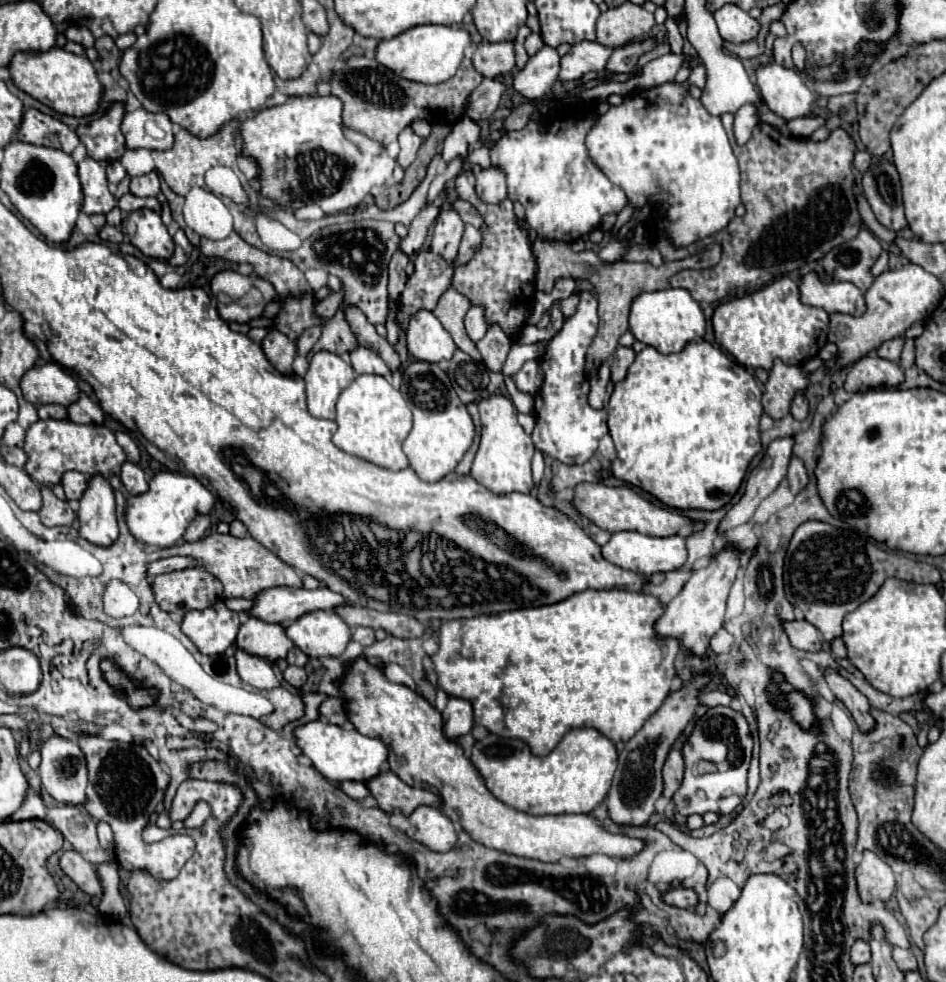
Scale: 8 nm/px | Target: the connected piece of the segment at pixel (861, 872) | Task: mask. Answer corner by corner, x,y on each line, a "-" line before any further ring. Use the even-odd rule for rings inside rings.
870,851
862,853
862,861
856,867
856,881
858,881
860,899
864,903
876,899
886,901
896,885
890,865
886,865
886,861
882,861
876,853

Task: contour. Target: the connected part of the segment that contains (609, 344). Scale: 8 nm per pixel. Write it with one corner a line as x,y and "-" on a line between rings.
536,239
532,245
534,257
536,257
536,289
550,293
554,283
562,277
576,277
576,279
588,279
594,289
598,291
598,315
600,315
600,327
598,327
598,335
594,339
594,343
588,349
588,365
592,363
592,369
598,369
604,361
598,359
606,359
610,357
616,347
618,347
618,339
628,331
628,313
630,313
630,305
632,301
644,293
644,291
658,291
658,289
666,289
670,285
670,277
676,275
682,269
708,269
714,267
720,261
720,253
722,247
720,243
712,243
708,245
704,251
690,255
686,259
680,261
666,261
660,267
654,267
650,263
624,263
624,261
614,261
614,263
606,263
602,261
594,251
582,251
582,253
574,253
572,247
568,243
558,243
558,241
544,241
544,239

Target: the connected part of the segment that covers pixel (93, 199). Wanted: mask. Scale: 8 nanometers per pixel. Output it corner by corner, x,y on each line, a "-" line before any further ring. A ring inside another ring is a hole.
90,157
78,163
78,177
82,185
82,211
92,213
108,213
116,205
114,195
108,191
108,181
102,165

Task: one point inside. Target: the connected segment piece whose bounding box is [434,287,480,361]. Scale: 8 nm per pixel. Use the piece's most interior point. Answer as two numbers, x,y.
452,308

